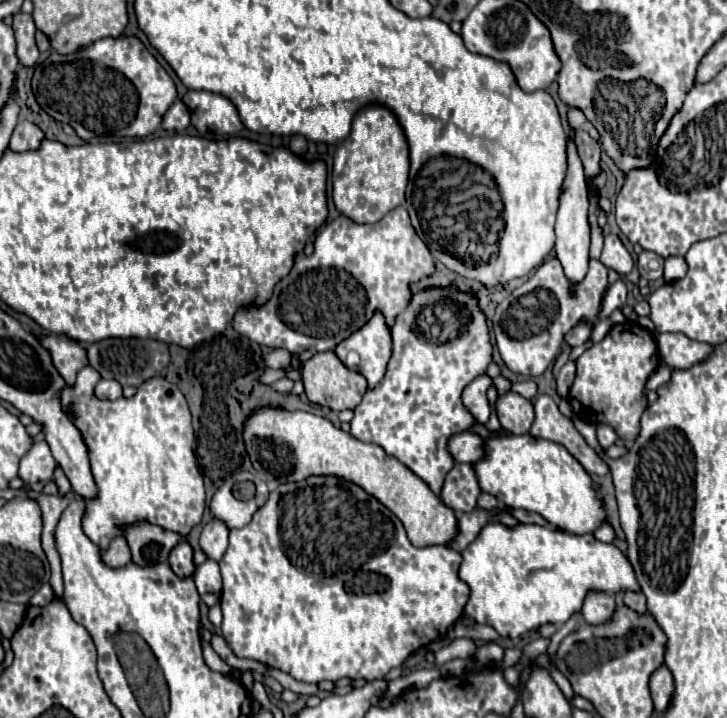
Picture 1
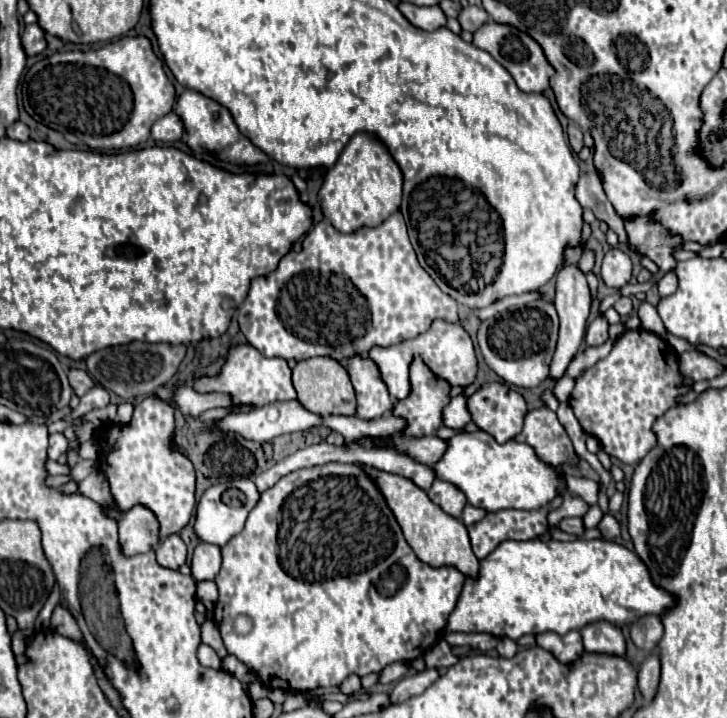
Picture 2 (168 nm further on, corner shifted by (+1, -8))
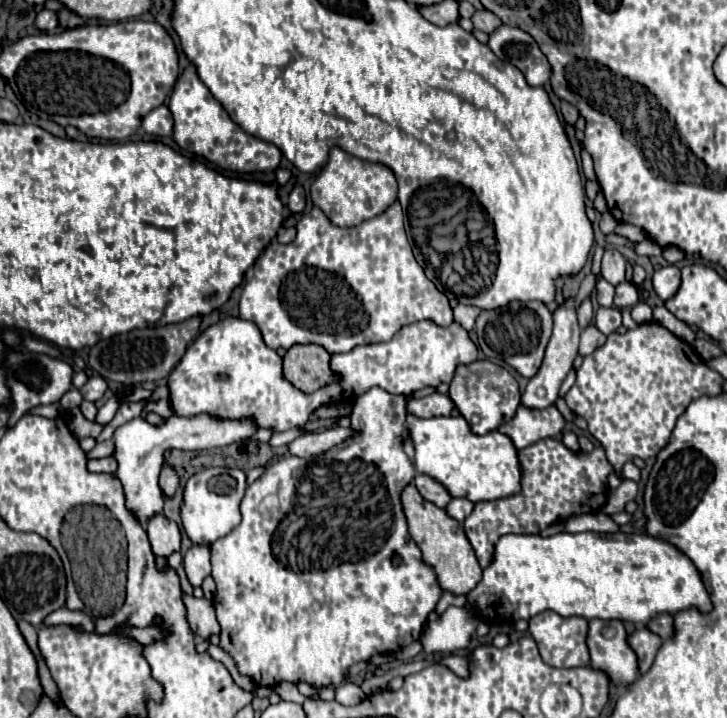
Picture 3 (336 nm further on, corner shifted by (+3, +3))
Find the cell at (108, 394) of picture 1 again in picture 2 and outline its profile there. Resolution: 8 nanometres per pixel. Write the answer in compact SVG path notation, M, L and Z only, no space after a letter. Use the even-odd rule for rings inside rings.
M92 387L92 389L80 399L80 405L76 407L74 415L76 415L76 417L78 417L78 415L84 415L84 413L88 413L88 411L92 411L92 409L106 407L108 403L110 403L108 391L106 391L104 387Z

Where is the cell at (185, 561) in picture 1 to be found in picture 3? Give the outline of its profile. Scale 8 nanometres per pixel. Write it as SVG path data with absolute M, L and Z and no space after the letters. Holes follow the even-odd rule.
M164 514L154 516L146 524L146 532L152 544L152 552L156 556L170 556L172 552L180 550L180 528L174 520L168 520Z

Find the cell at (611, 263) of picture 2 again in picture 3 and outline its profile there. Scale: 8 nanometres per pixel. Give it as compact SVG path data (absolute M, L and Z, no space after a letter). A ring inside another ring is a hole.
M606 250L602 256L602 276L618 286L620 282L624 282L624 270L626 270L626 258L618 252L618 250Z

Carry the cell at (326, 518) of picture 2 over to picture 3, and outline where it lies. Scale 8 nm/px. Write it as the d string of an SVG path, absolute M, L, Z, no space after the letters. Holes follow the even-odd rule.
M370 388L368 392L360 394L352 402L352 414L350 414L350 426L356 430L356 436L350 440L344 440L340 446L334 446L328 452L322 452L320 456L312 458L300 458L300 456L284 456L282 460L274 462L254 484L248 486L246 496L242 500L240 512L242 522L236 526L228 536L216 540L210 544L212 554L212 578L216 580L216 618L220 622L220 648L224 648L236 662L238 670L246 676L250 676L258 686L276 686L280 680L288 682L308 682L318 688L324 686L338 686L342 678L346 676L346 670L362 660L368 660L374 654L382 652L398 652L404 646L412 644L420 638L424 624L428 620L428 614L436 608L442 588L438 584L436 572L432 566L428 566L422 560L422 552L416 546L416 542L410 538L406 530L406 518L400 506L400 492L406 484L412 482L416 476L416 468L410 462L410 458L404 454L402 446L402 434L406 434L406 398L404 396L392 396L390 392L384 392L382 388ZM266 496L278 498L278 512L272 520L264 518L260 514L260 504Z

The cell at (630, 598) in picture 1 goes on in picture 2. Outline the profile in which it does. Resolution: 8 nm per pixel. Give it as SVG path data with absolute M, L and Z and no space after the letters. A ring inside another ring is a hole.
M646 615L630 625L630 637L634 645L644 651L654 651L658 641L662 639L662 633L664 633L664 627L658 615Z

